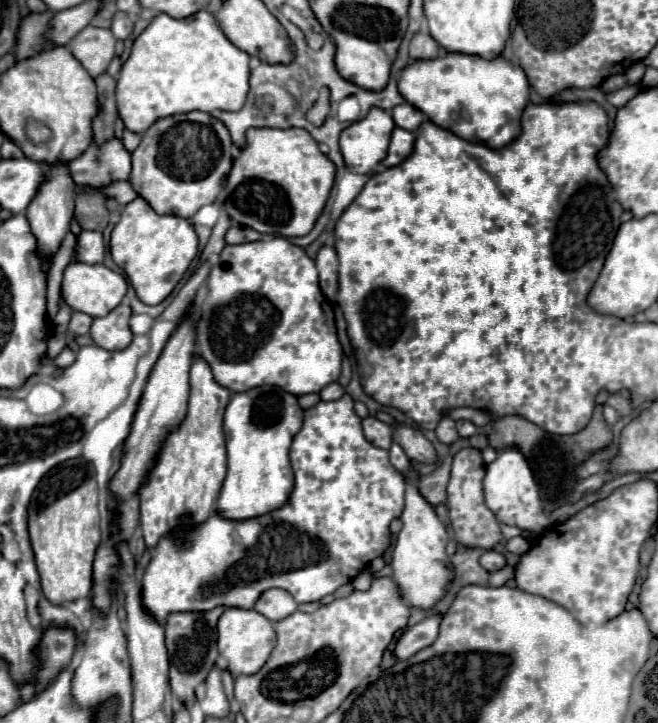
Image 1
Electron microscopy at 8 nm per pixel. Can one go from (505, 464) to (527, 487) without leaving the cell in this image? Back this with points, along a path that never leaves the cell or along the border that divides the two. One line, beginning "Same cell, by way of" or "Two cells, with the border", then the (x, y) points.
Same cell, by way of (516, 477)

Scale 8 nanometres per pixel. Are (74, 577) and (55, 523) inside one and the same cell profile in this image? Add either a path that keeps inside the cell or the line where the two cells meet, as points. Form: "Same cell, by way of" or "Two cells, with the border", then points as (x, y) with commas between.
Same cell, by way of (56, 560)

